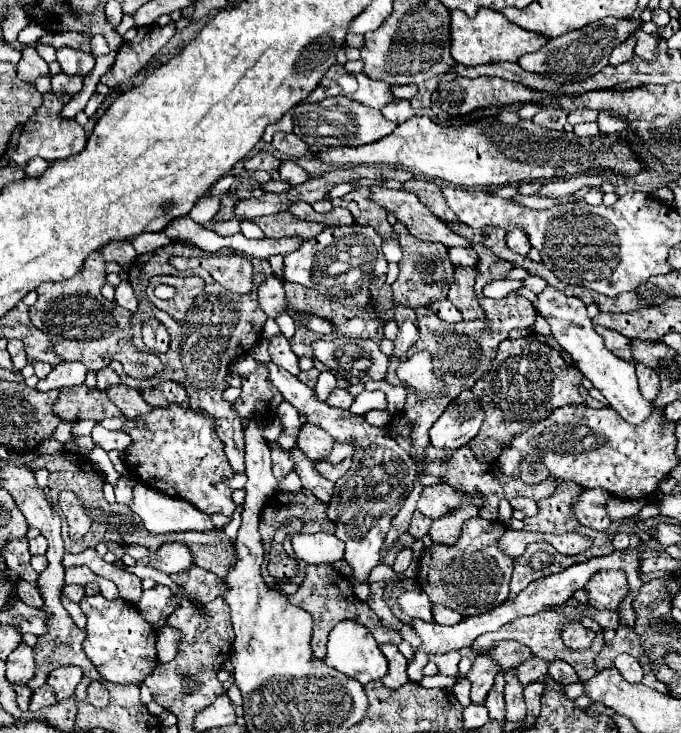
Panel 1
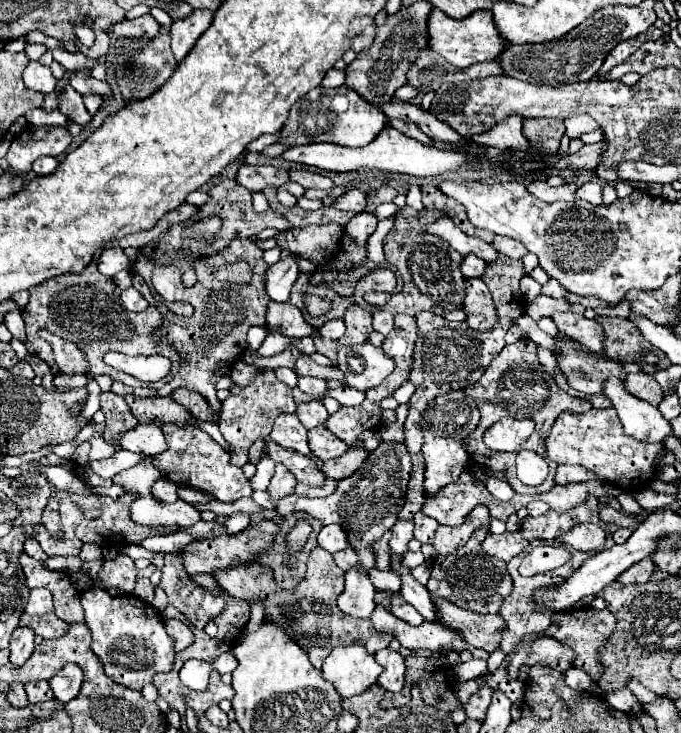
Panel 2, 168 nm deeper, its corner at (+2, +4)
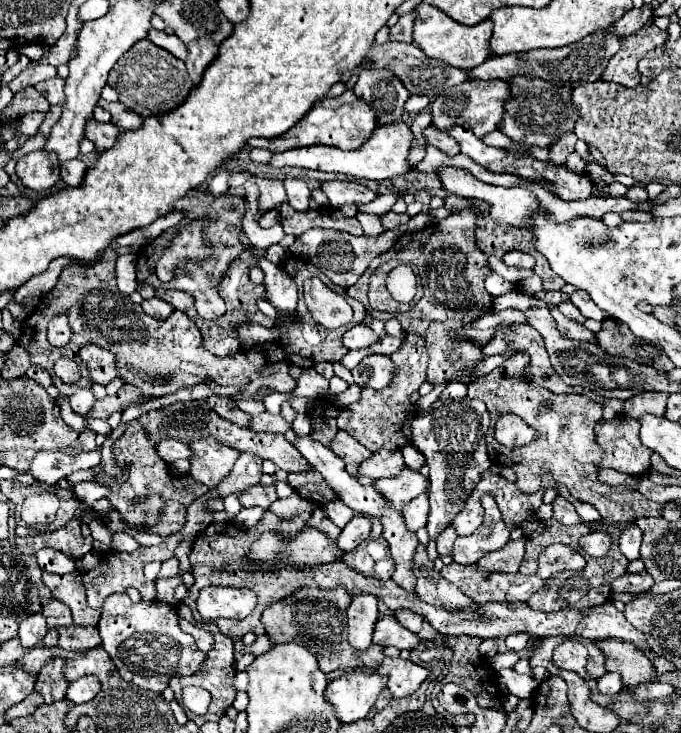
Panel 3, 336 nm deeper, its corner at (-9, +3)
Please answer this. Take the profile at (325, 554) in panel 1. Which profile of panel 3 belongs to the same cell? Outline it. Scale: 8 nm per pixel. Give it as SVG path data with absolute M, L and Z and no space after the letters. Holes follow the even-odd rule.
M356 515L356 517L342 529L342 533L338 535L338 547L340 547L344 553L356 549L364 539L368 539L370 529L372 529L372 523L370 523L366 517Z

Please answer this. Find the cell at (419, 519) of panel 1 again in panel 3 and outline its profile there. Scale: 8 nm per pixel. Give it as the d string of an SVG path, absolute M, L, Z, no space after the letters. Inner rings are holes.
M448 525L438 537L436 537L436 547L438 547L438 553L440 555L452 555L452 543L456 539L456 531L452 529L452 525Z

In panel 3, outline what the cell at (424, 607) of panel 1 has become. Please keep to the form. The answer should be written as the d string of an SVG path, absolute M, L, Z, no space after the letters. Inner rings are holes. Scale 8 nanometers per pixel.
M396 609L394 611L396 619L400 621L400 625L404 625L406 629L418 633L422 629L422 623L424 623L424 617L420 617L418 613L414 613L412 609Z

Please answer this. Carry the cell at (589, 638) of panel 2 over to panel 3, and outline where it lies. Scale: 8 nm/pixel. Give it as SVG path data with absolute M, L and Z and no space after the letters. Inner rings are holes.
M608 637L594 643L606 657L606 671L618 673L624 685L636 685L640 681L654 679L652 661L630 641Z

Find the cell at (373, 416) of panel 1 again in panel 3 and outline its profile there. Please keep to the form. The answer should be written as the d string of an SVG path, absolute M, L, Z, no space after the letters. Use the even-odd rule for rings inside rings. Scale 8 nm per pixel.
M448 399L436 401L428 411L418 413L411 422L412 445L426 457L430 473L430 515L428 515L428 535L430 543L426 547L428 557L436 559L434 537L452 523L452 517L462 509L464 497L472 493L480 475L490 469L492 459L486 451L486 431L488 431L488 411L486 405L478 399Z

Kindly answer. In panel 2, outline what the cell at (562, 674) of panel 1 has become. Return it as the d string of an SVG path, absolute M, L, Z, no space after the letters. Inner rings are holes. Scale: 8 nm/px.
M569 668L565 672L565 682L573 688L573 690L579 690L579 692L585 692L585 690L591 690L597 686L597 682L593 678L589 678L587 672L579 670L579 668Z

